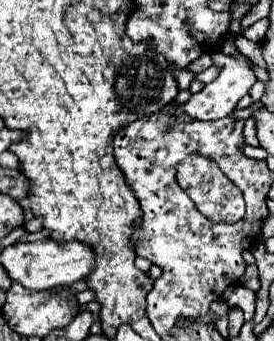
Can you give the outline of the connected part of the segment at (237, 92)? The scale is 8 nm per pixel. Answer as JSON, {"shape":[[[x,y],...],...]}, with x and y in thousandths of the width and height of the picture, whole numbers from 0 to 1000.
{"shape":[[[785,150],[785,155],[770,161],[770,173],[777,173],[777,191],[807,202],[807,208],[799,208],[799,226],[792,226],[785,238],[755,243],[755,249],[741,255],[741,267],[697,279],[697,290],[690,290],[682,302],[646,308],[646,314],[653,314],[661,326],[675,326],[690,343],[734,349],[734,355],[814,349],[821,337],[843,337],[843,331],[858,326],[872,290],[894,284],[894,279],[916,267],[916,255],[931,249],[931,238],[938,238],[931,185],[923,185],[909,167],[880,161],[880,155],[872,155],[872,161],[821,161],[821,155],[807,155],[807,150]]]}

